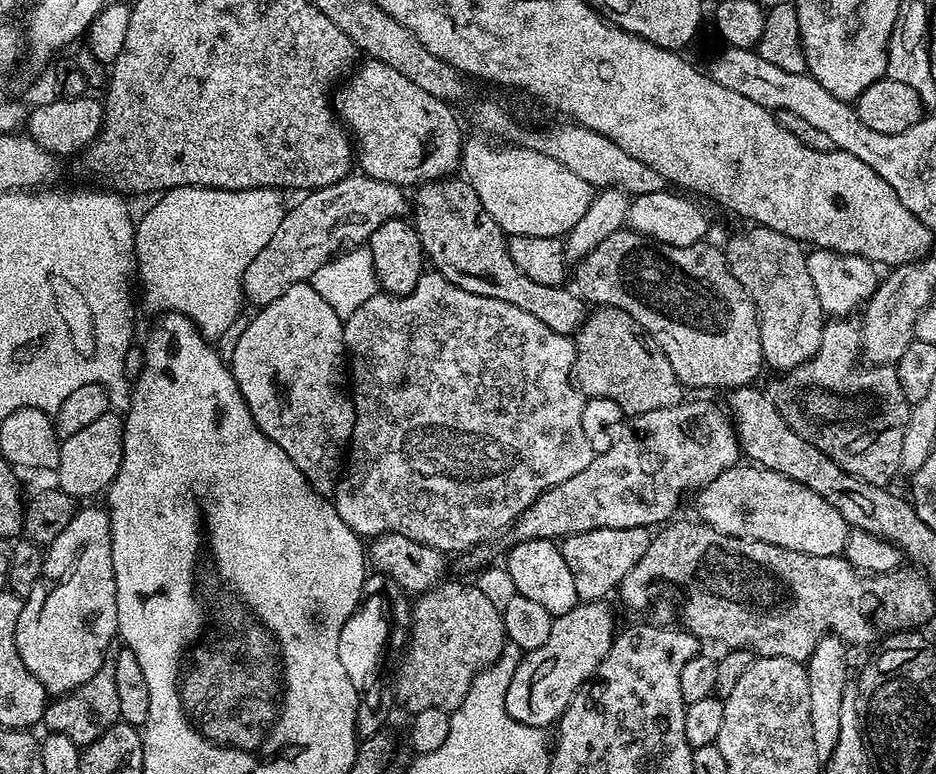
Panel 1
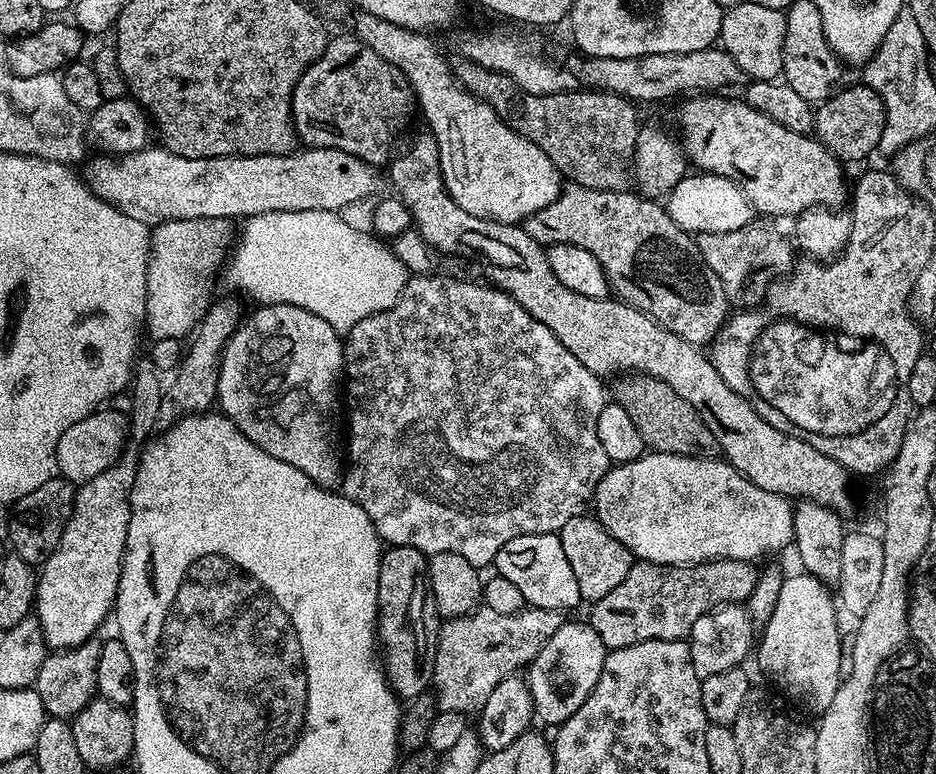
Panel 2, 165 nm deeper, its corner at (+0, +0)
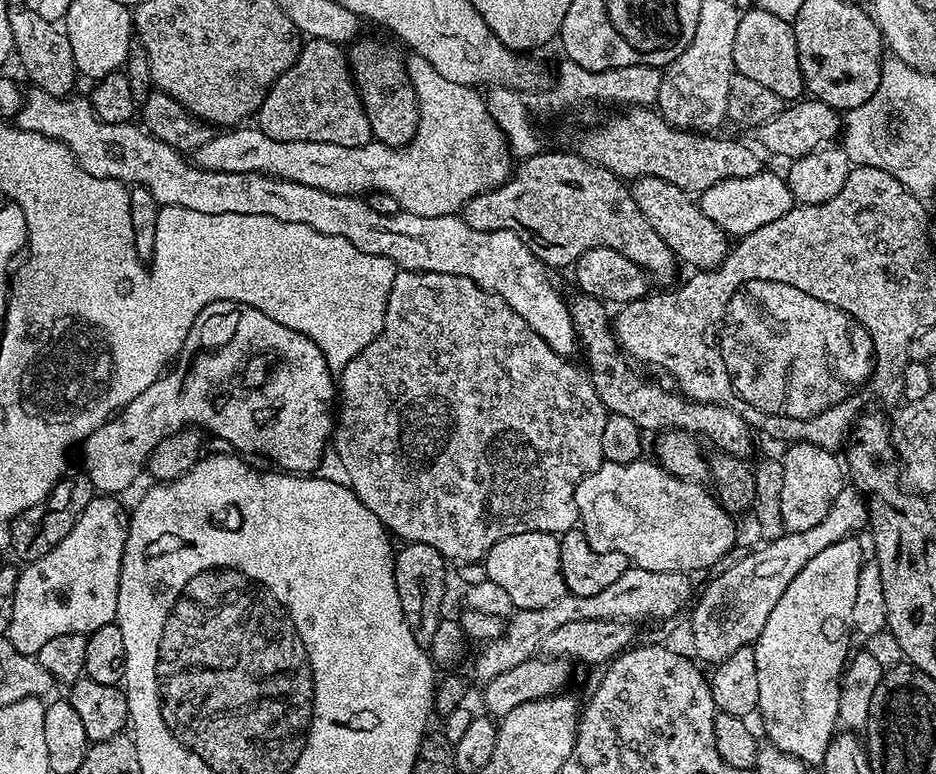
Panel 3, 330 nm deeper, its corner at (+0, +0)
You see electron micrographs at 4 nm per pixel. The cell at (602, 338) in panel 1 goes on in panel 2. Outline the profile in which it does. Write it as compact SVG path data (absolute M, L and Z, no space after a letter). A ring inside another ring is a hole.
M624 374L613 379L611 384L611 399L630 414L634 426L638 426L638 434L642 434L645 449L679 456L712 458L717 455L716 439L710 434L706 422L702 422L694 406L690 406L686 398L678 398L666 382L643 374Z

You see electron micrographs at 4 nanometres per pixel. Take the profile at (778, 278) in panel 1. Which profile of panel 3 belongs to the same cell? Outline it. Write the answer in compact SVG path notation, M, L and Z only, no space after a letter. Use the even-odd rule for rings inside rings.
M641 176L631 185L630 191L638 210L646 214L646 222L658 230L658 238L670 246L677 261L684 263L685 260L692 270L711 270L727 258L730 251L728 233L702 214L699 203L689 193L678 190L678 186L670 182L662 182L662 178L649 176Z

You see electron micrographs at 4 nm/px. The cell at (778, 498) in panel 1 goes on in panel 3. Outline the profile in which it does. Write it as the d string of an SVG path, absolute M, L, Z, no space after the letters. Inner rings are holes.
M641 458L629 464L601 463L602 466L597 472L592 472L589 476L587 473L581 479L580 483L576 485L574 499L578 513L578 524L586 534L590 546L594 546L594 550L598 550L599 552L621 552L622 554L626 554L628 561L635 565L635 567L645 568L651 572L682 572L693 574L692 572L700 572L703 568L708 568L711 564L718 563L736 544L736 524L732 521L733 513L725 505L721 504L719 499L711 491L708 493L702 485L695 484L695 479L676 476L673 472L667 472L666 469L660 467L659 463L653 462L651 459L649 460L648 458Z

